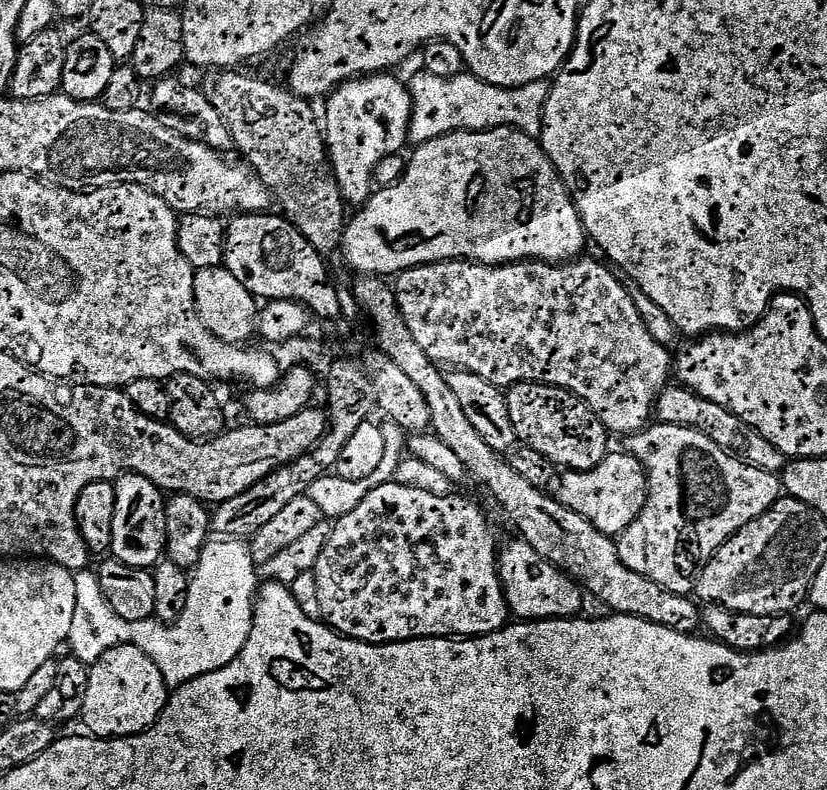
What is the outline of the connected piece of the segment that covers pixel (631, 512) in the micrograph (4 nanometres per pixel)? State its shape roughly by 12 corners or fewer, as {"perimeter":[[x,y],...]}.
{"perimeter":[[635,456],[565,471],[558,499],[618,538],[648,501]]}

